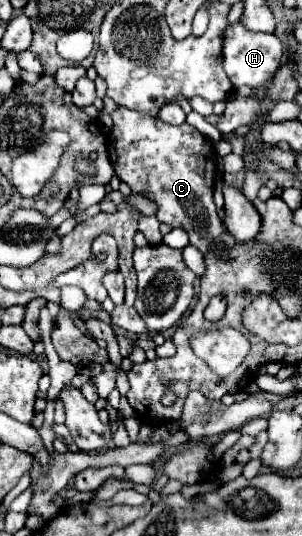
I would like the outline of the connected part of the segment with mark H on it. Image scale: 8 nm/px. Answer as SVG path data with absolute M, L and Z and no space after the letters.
M234 23L226 29L226 39L224 39L224 71L228 79L232 81L234 87L240 85L250 85L250 87L262 87L268 81L274 79L278 67L282 65L282 43L276 35L266 35L266 33L252 33L244 29L240 23Z

